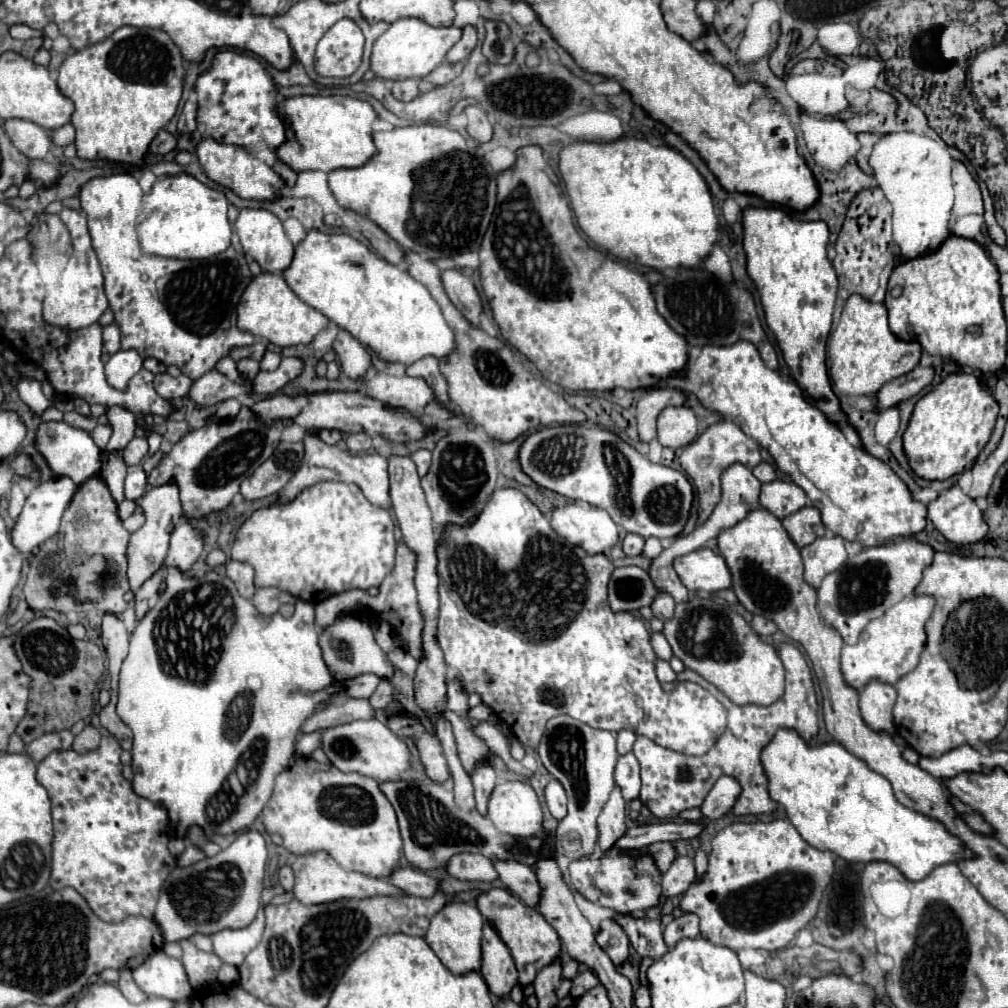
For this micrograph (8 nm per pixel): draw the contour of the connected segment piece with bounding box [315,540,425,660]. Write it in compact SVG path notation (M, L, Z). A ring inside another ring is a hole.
M401 540L397 544L397 562L395 562L395 570L381 582L379 586L379 594L377 596L369 596L365 590L347 590L335 596L329 596L327 600L315 604L315 624L323 626L319 630L325 630L327 626L331 626L341 614L351 612L357 614L365 620L369 620L369 616L377 616L379 620L385 620L399 638L399 644L405 652L409 652L415 660L423 658L423 626L425 626L425 618L421 614L419 602L417 602L417 588L415 588L415 566L417 566L417 554L413 550L409 550L409 546L405 544L405 540Z

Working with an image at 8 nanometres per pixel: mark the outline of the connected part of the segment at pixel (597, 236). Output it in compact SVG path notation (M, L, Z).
M625 136L621 140L615 140L615 142L573 142L569 146L565 146L561 152L559 152L559 174L567 186L567 194L571 198L571 208L575 212L575 218L577 218L577 224L579 228L601 248L609 250L613 256L617 258L623 258L623 260L629 260L629 262L635 262L635 264L641 264L641 266L649 266L649 268L655 268L655 270L665 270L665 268L679 268L679 266L685 266L685 268L695 268L699 266L699 262L709 256L713 244L717 242L717 236L719 236L719 220L717 220L717 214L715 214L715 206L713 206L713 196L709 192L709 186L707 182L703 180L703 176L697 172L697 168L683 156L679 154L677 150L673 148L667 148L667 146L653 146L649 144L647 140L639 140L639 138L631 138L631 136Z

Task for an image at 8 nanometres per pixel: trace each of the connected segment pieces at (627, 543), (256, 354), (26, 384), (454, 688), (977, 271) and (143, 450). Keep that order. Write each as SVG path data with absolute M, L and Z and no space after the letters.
M627 534L627 536L623 538L623 552L625 552L627 556L637 556L637 554L641 554L643 544L645 544L645 540L643 540L641 536L637 536L637 534Z
M255 342L253 346L245 346L245 348L233 348L231 358L233 358L235 362L239 362L241 358L253 358L253 360L261 362L261 360L263 360L263 356L265 356L265 352L267 352L267 346L265 346L263 342Z
M21 378L17 382L17 390L19 390L19 398L31 408L33 414L43 414L47 408L55 406L53 400L49 400L43 390L41 390L41 384L37 380L31 380L31 378Z
M455 678L455 682L451 682L447 686L447 710L453 710L453 712L463 716L467 712L467 708L469 708L467 706L467 694L461 690L461 686Z
M949 236L935 252L899 262L889 276L889 290L901 286L901 298L885 298L889 310L889 328L903 340L917 340L931 356L951 356L961 366L979 368L981 372L995 372L1005 366L1007 356L1007 326L999 296L999 272L983 246L973 238Z
M133 438L129 444L127 444L123 457L128 466L140 464L140 460L143 460L147 454L147 438Z

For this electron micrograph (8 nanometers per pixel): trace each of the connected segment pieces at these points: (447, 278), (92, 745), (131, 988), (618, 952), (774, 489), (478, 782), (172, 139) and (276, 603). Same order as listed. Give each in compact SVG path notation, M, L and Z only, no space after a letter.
M445 270L443 286L445 286L449 300L465 316L465 320L473 326L479 326L483 304L481 304L481 296L477 288L473 286L473 282L467 276L463 276L459 270Z
M87 724L87 726L85 726L85 730L83 730L79 736L75 736L73 750L75 750L75 752L79 752L79 754L85 754L85 752L95 750L95 748L97 748L97 744L99 744L99 730L97 730L97 728L93 728L91 724Z
M119 970L119 988L123 992L123 996L133 1002L133 1004L139 1004L143 1000L147 1000L147 994L135 984L135 980L131 978L131 970Z
M603 920L597 928L597 944L611 956L613 964L621 964L629 956L629 938L625 930L613 920Z
M773 480L761 486L759 502L777 518L785 518L791 514L791 500L807 500L807 494L793 482Z
M479 764L479 766L475 768L471 780L473 780L473 786L475 786L475 802L477 802L475 808L477 808L477 812L479 812L481 816L485 816L485 814L487 814L489 796L491 796L491 792L493 792L495 784L497 784L497 782L495 782L497 776L495 776L493 766L491 766L491 764Z
M161 130L151 144L151 154L167 154L177 146L177 134Z
M257 588L255 596L253 596L253 606L263 616L271 616L279 610L281 604L295 604L295 600L297 600L295 596L279 590L279 588Z

